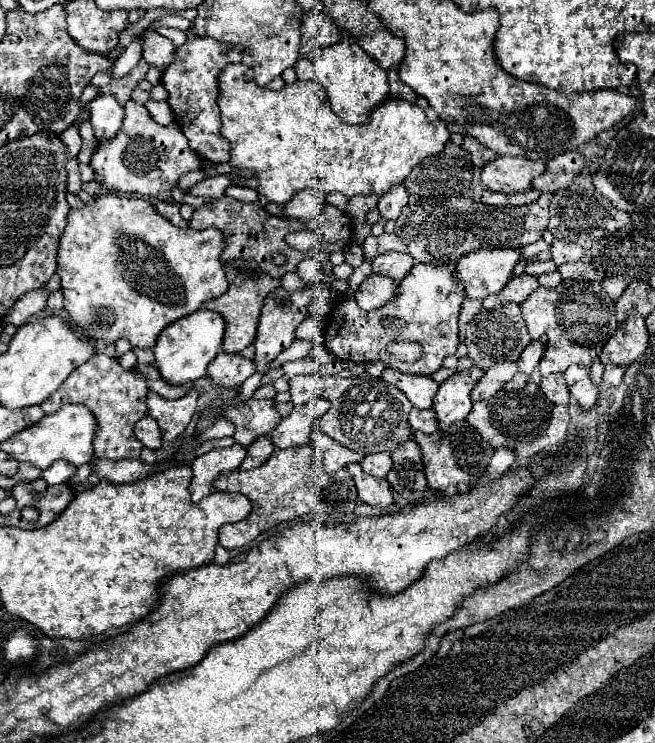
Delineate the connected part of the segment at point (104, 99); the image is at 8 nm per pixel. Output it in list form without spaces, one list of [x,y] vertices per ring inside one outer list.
[[[98,95],[90,101],[90,113],[96,139],[100,143],[114,139],[124,119],[124,109],[118,105],[118,101],[112,95]]]

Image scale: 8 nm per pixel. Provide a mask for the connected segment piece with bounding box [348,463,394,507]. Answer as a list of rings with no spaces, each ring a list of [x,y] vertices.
[[[360,463],[348,465],[348,471],[352,473],[352,479],[354,479],[356,489],[358,489],[358,497],[364,503],[368,503],[372,507],[388,507],[392,503],[394,489],[386,479],[376,479],[376,477],[366,475],[362,471]]]

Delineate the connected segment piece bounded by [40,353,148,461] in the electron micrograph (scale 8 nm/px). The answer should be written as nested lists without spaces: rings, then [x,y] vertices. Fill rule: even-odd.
[[[98,353],[96,357],[90,357],[90,361],[86,361],[84,365],[76,367],[40,407],[44,409],[44,413],[54,413],[56,409],[60,409],[70,401],[86,403],[86,407],[92,409],[92,413],[98,417],[100,423],[94,441],[94,455],[98,459],[112,461],[138,459],[142,443],[134,437],[134,425],[148,413],[146,393],[148,385],[142,373],[138,373],[136,369],[124,369],[116,359]]]

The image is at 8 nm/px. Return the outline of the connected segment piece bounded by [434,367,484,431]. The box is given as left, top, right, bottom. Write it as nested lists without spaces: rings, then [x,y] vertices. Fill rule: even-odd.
[[[470,367],[470,369],[464,369],[460,373],[450,375],[440,385],[440,389],[434,397],[434,409],[438,413],[441,431],[447,430],[454,421],[468,417],[468,413],[472,409],[470,391],[482,379],[482,375],[484,375],[482,369]]]

